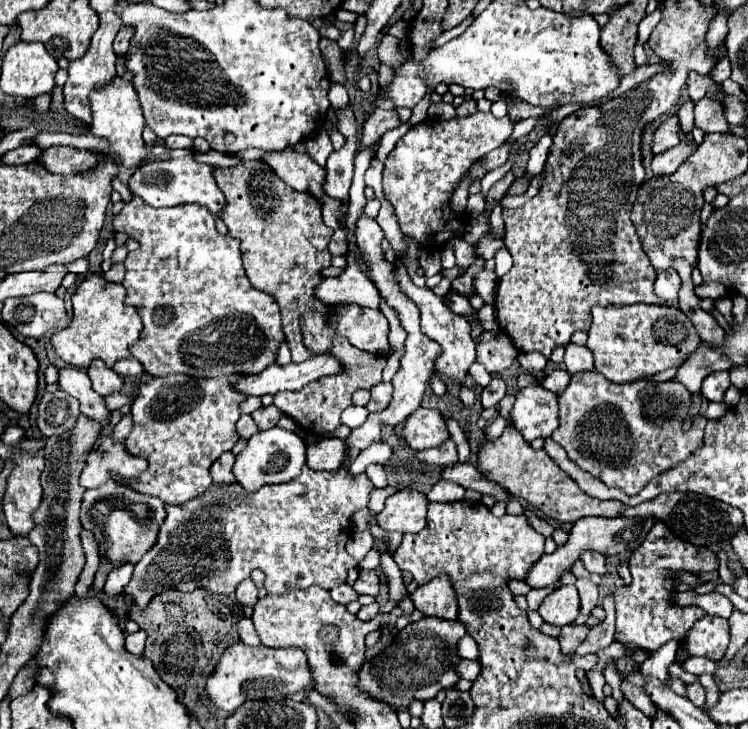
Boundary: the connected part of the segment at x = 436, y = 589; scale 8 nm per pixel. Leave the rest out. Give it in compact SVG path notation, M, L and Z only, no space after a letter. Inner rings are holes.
M448 575L434 577L426 585L418 587L418 591L412 593L410 597L414 601L414 607L422 615L432 615L442 619L458 617L458 597Z

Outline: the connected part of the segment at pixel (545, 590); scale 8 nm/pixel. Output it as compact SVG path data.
M556 585L542 587L542 589L530 589L530 593L526 595L526 599L528 599L528 611L536 611L536 609L542 605L542 601L544 601L554 589L556 589Z

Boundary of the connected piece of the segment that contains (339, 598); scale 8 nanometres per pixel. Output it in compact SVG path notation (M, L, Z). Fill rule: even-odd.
M348 583L334 587L334 589L330 591L330 595L332 595L332 599L334 599L336 603L342 603L342 605L348 605L350 601L356 601L356 599L358 599L358 593L356 593Z

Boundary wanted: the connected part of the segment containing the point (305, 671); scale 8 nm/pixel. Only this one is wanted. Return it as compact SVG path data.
M236 643L226 649L220 663L216 665L216 671L206 683L212 703L230 713L242 707L244 701L258 701L262 697L292 697L302 691L312 691L314 687L316 681L302 649L270 649L264 645L250 647L244 643Z

